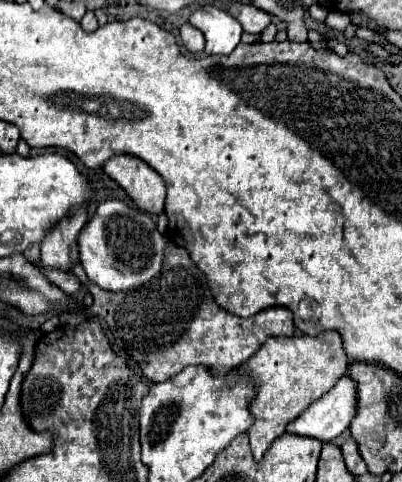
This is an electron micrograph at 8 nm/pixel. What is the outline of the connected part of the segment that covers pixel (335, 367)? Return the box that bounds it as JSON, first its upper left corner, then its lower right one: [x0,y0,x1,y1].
[242,331,350,461]

